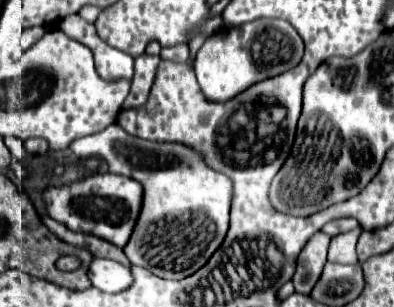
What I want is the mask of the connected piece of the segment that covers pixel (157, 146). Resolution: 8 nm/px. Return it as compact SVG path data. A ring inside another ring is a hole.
M110 124L106 130L102 130L98 134L74 140L70 144L70 150L78 158L88 158L88 156L98 154L108 162L112 174L122 174L122 176L134 178L144 186L144 202L142 202L140 220L136 222L130 242L124 246L124 252L128 250L130 264L142 266L160 278L182 280L182 278L194 274L196 270L200 270L210 260L210 256L220 248L230 223L232 180L228 176L212 170L206 164L204 156L200 152L196 152L194 148L190 148L186 144L150 142L150 140L134 138L134 136L126 134L118 124Z

